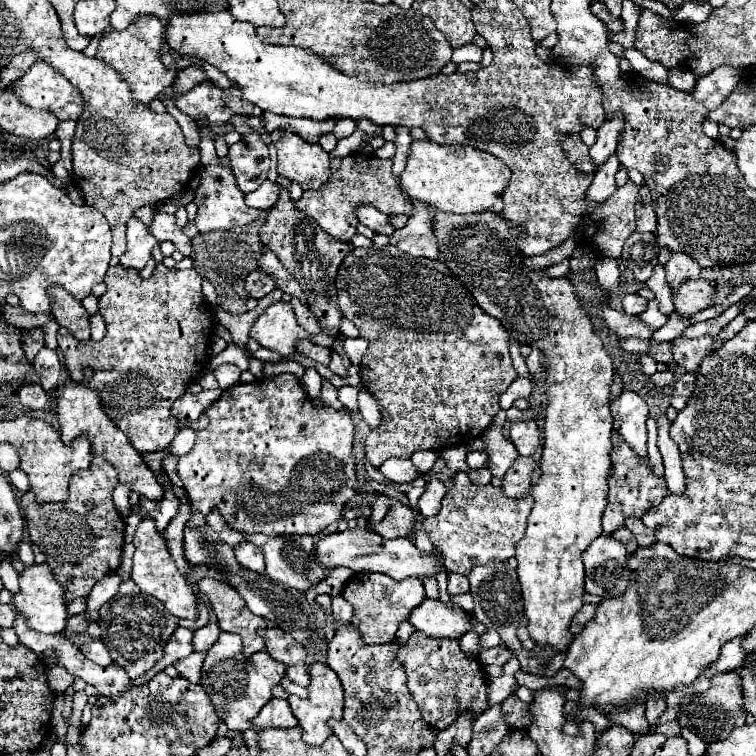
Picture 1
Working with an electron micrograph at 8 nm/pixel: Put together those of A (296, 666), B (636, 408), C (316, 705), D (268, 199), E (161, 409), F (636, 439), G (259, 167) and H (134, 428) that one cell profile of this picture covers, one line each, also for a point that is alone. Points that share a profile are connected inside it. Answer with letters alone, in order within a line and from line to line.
A
B F
C
D
E H
G

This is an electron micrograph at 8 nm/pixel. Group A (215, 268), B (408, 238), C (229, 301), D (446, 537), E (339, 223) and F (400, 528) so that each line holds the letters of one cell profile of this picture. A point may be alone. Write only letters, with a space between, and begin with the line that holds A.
A C
B
D
E
F

